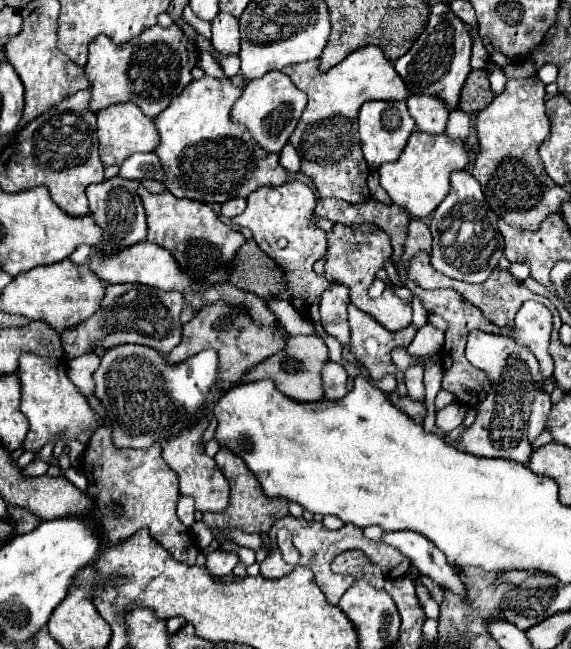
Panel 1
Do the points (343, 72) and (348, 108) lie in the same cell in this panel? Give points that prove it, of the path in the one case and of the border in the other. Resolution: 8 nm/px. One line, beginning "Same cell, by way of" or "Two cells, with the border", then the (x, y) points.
Same cell, by way of (342, 91)

